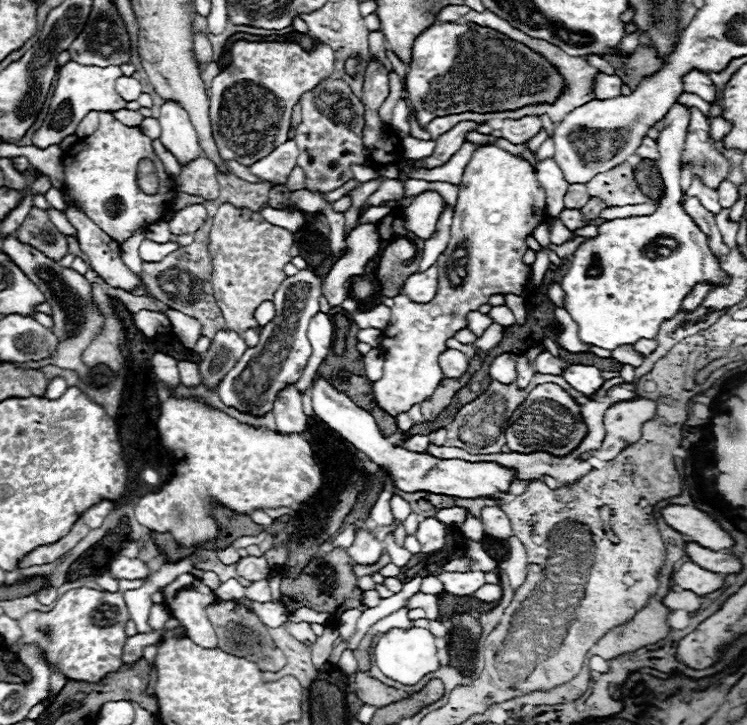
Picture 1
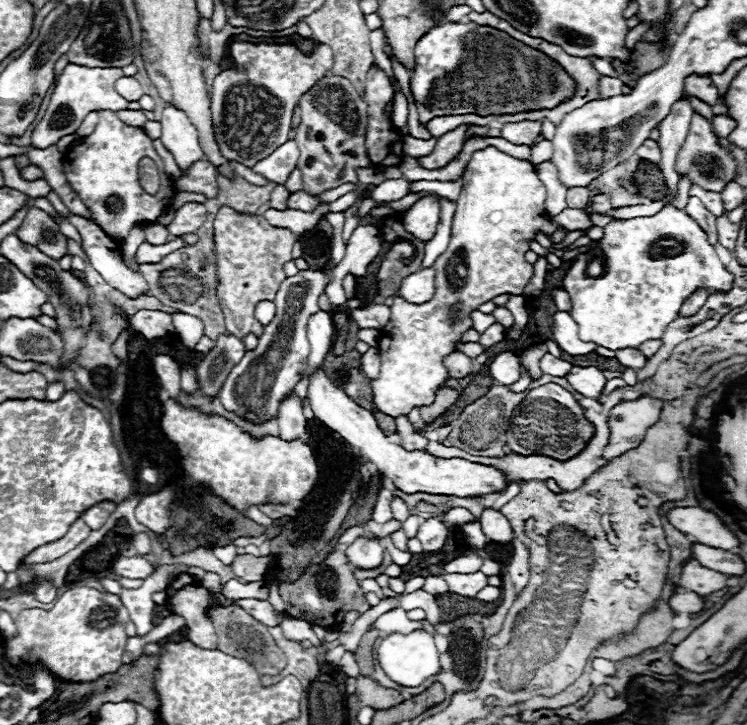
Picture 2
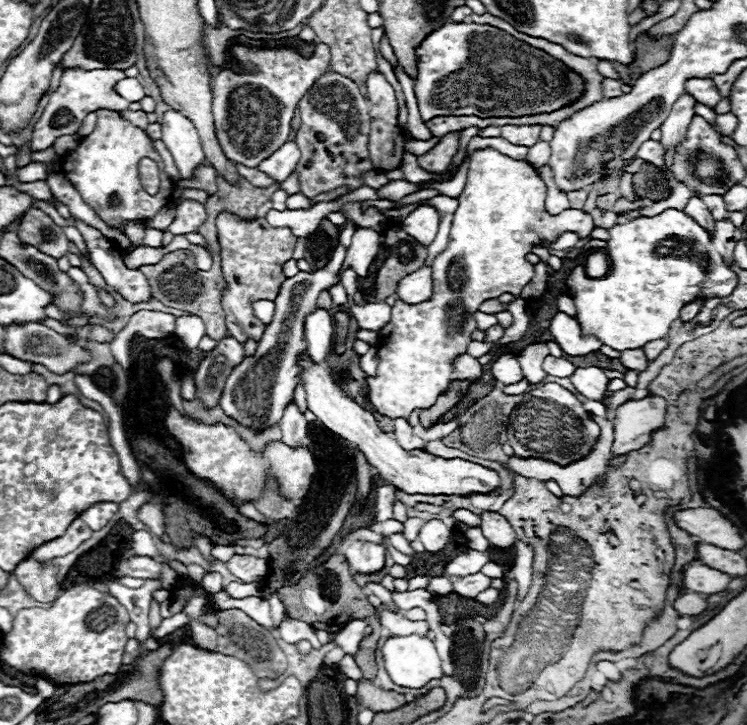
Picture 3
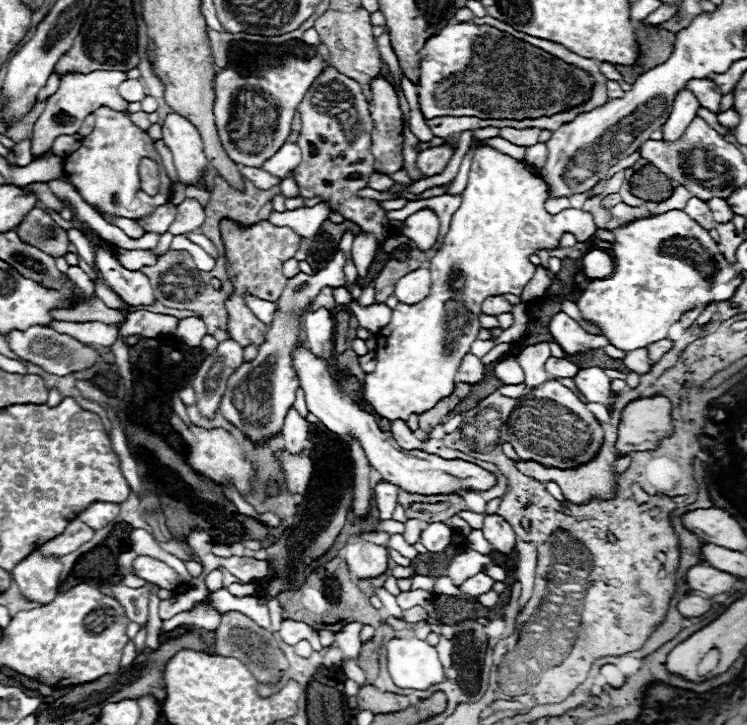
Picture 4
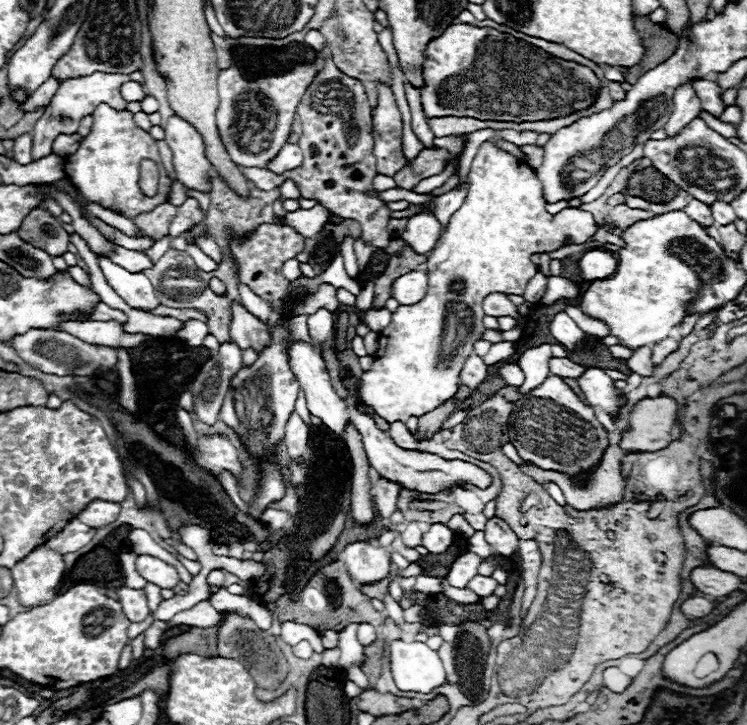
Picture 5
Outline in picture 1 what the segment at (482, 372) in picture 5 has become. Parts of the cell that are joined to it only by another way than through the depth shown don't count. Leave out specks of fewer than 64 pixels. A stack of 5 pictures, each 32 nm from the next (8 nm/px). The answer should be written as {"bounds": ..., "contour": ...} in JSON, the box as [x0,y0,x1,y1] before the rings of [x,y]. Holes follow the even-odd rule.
{"bounds":[440,350,470,378],"contour":[[[448,350],[444,356],[440,356],[440,366],[444,368],[446,378],[460,378],[466,374],[470,360],[460,350]]]}

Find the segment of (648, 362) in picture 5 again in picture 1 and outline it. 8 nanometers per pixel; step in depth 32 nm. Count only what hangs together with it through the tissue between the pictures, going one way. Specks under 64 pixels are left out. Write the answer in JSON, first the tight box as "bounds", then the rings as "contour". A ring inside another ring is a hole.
{"bounds":[612,346,644,368],"contour":[[[620,346],[620,348],[612,350],[612,358],[618,360],[620,364],[628,364],[632,368],[640,366],[642,360],[644,360],[644,356],[640,352],[636,352],[632,346]]]}

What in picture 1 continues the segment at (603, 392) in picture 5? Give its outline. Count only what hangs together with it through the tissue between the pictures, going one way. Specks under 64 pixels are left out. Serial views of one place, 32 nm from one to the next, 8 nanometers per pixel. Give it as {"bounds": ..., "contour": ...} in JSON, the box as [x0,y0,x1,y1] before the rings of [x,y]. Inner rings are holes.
{"bounds":[562,364,604,396],"contour":[[[570,364],[570,368],[566,368],[562,376],[572,388],[582,392],[584,396],[594,396],[594,392],[604,384],[602,372],[596,366]]]}

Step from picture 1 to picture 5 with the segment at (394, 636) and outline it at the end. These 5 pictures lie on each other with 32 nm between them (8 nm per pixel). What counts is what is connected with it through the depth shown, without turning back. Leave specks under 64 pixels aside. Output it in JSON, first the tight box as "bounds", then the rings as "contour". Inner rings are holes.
{"bounds":[390,642,446,694],"contour":[[[392,642],[390,668],[396,686],[404,692],[428,694],[446,684],[446,672],[438,652],[430,650],[422,642]]]}

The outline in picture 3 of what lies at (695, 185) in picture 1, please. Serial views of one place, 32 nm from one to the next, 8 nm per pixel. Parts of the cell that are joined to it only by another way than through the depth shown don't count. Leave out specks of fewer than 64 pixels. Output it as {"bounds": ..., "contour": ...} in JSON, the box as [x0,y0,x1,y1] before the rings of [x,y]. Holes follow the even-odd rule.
{"bounds":[702,196,730,222],"contour":[[[702,196],[702,202],[710,208],[716,222],[726,220],[730,216],[730,212],[728,212],[728,208],[726,208],[726,204],[724,204],[724,200],[720,196]]]}

